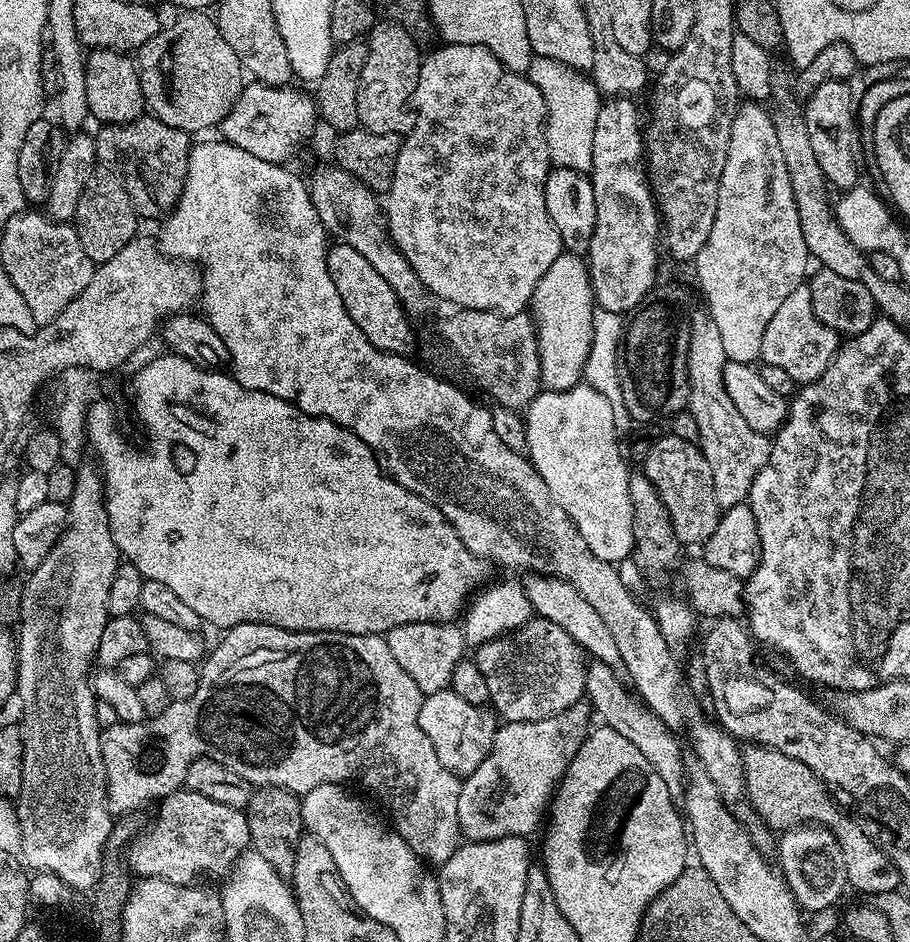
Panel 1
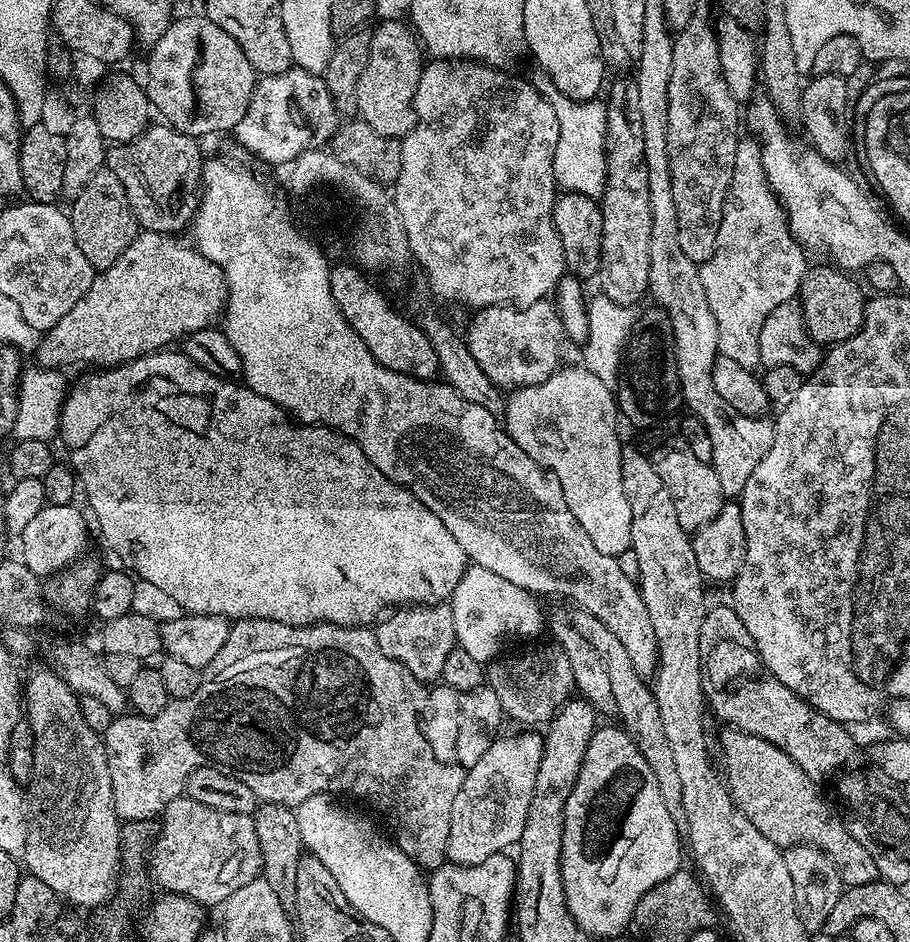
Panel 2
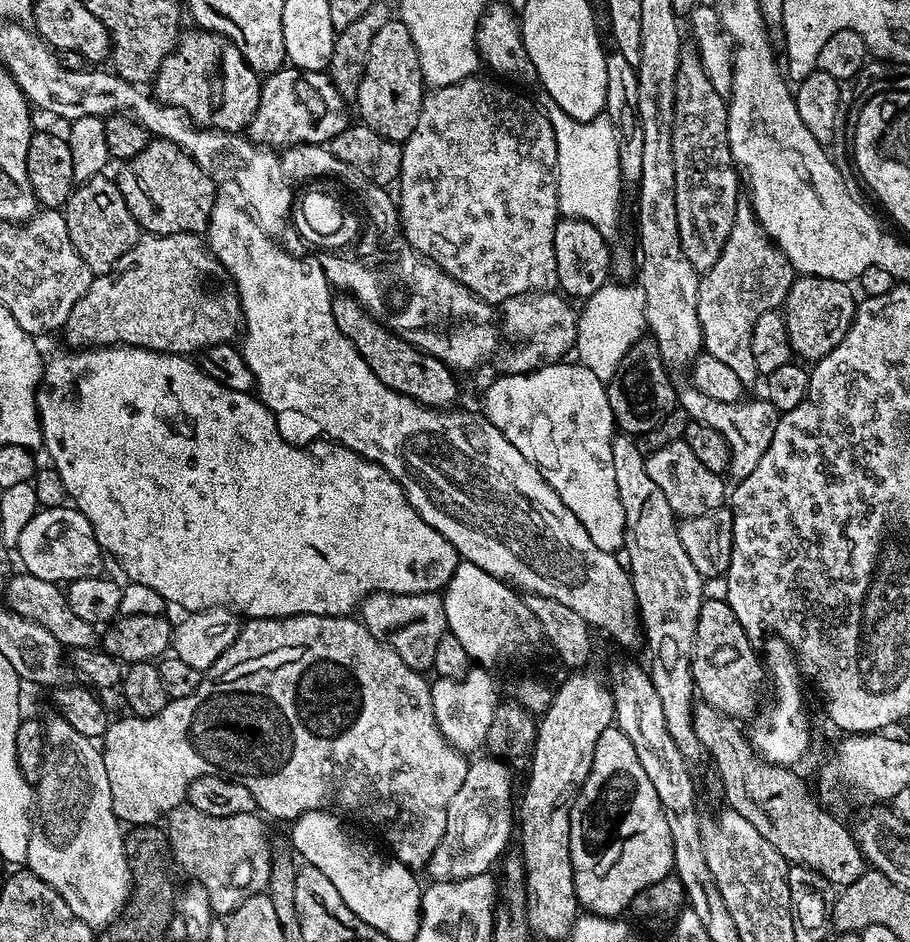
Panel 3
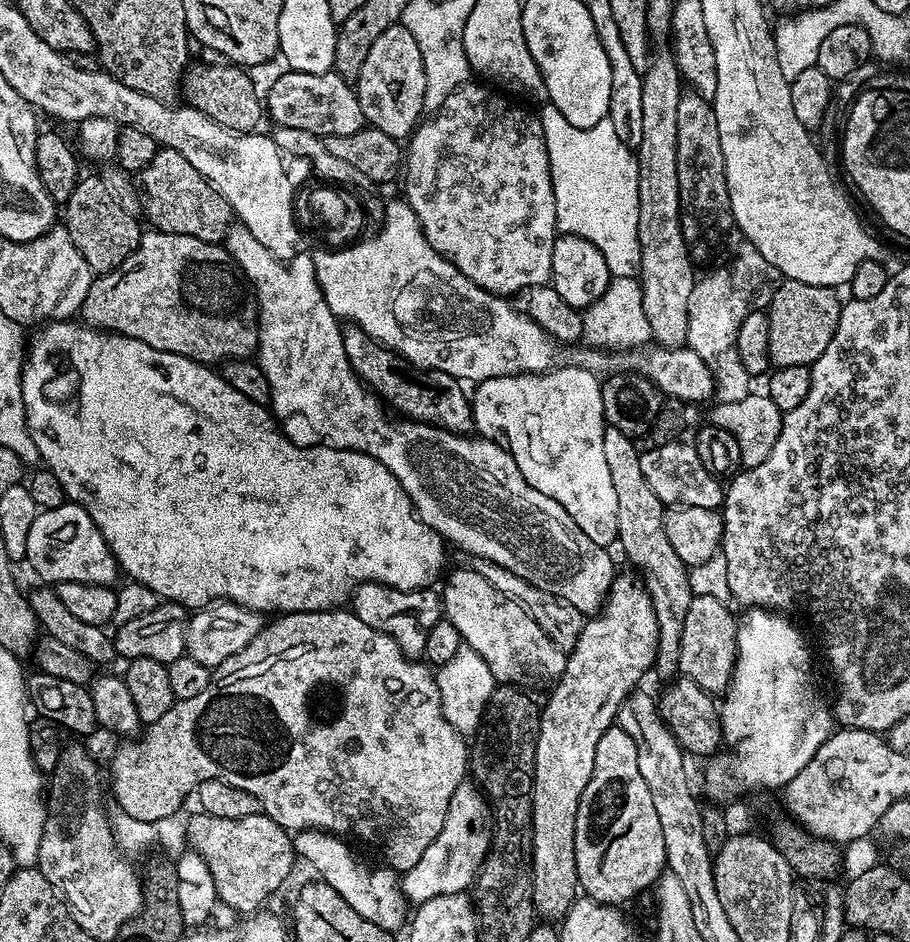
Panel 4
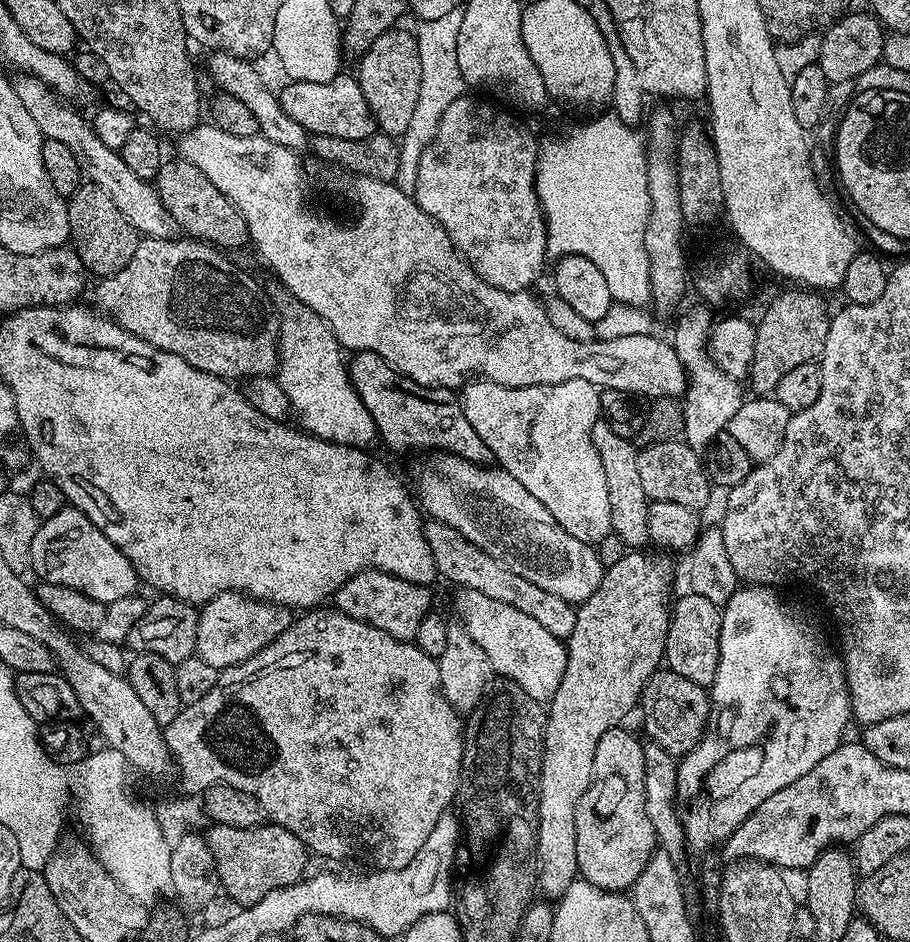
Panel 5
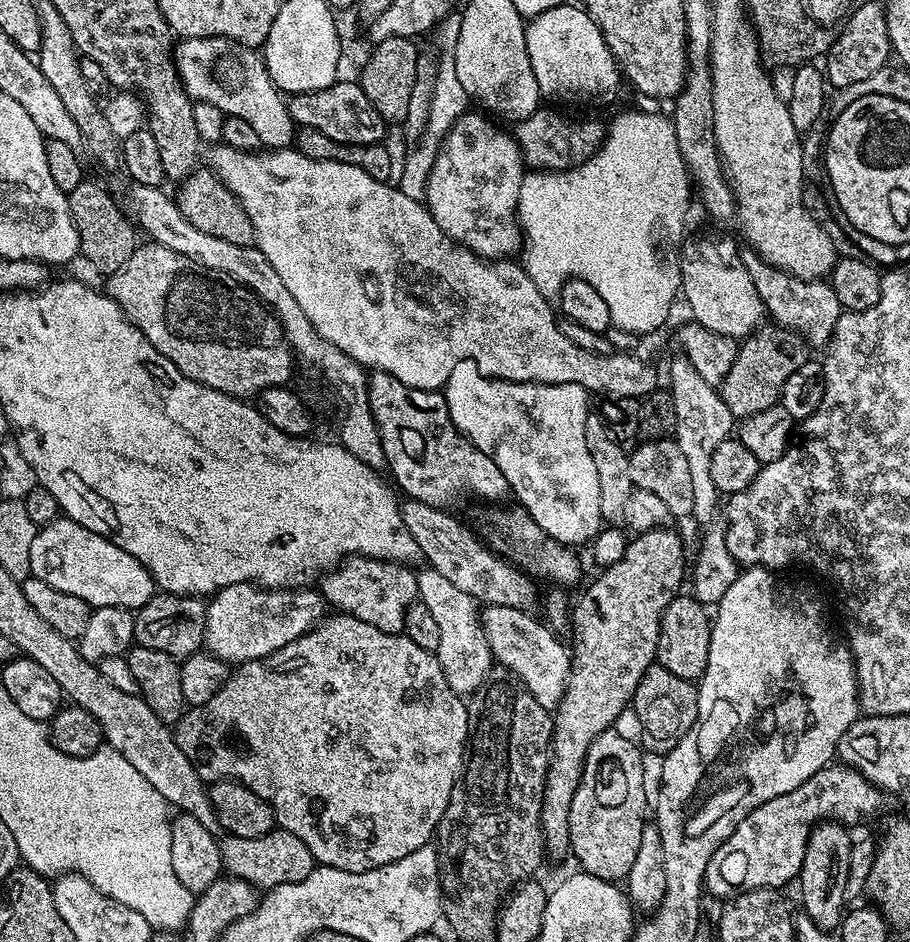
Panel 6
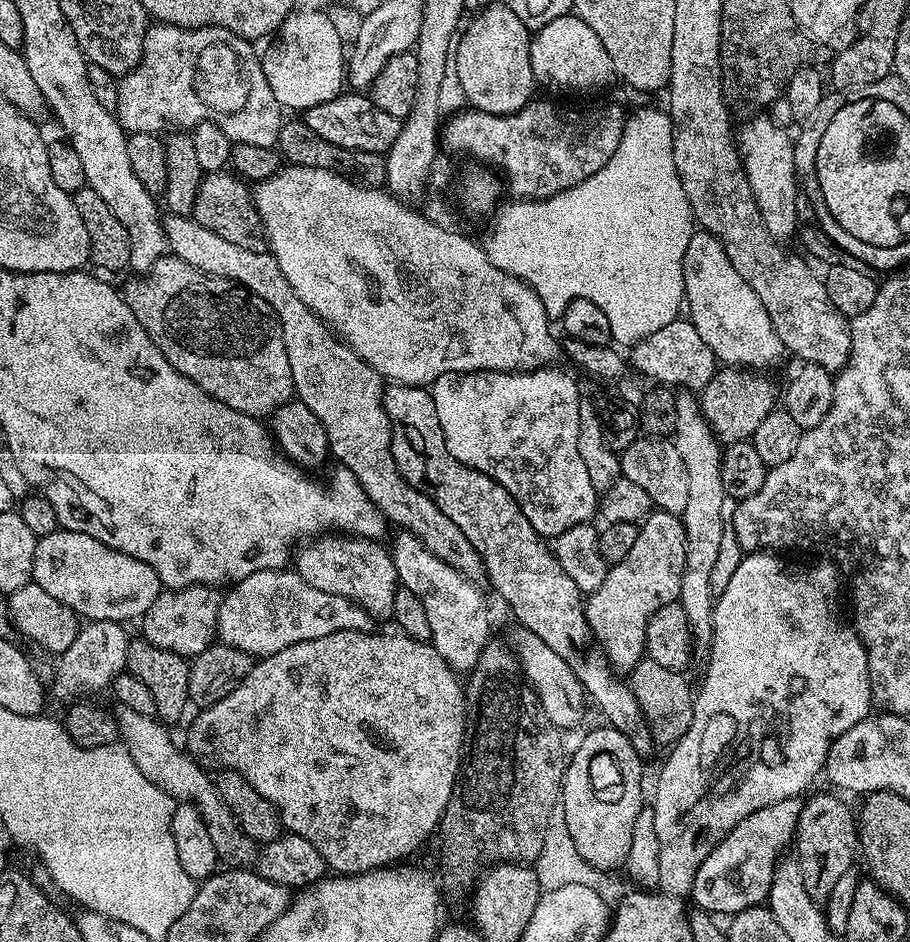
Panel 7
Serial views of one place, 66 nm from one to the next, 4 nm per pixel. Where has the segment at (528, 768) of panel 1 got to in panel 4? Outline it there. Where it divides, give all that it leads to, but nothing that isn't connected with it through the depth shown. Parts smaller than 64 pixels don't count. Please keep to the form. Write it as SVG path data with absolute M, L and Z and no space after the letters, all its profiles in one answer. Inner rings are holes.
M465 782L454 790L454 798L450 798L450 806L446 810L446 822L442 822L442 830L430 846L426 846L426 854L418 858L418 866L414 866L402 876L402 892L413 905L418 906L435 896L467 893L476 872L481 871L486 857L492 848L494 835L494 817L492 809L479 787L475 783Z

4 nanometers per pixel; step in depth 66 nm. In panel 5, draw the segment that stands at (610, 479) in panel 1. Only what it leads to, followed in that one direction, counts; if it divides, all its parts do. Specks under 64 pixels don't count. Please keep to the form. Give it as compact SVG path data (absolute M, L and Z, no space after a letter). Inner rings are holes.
M483 378L473 381L462 391L464 417L470 426L474 426L474 430L478 430L478 438L482 438L494 460L496 456L495 463L518 478L518 482L522 482L522 486L526 486L526 490L530 490L530 494L534 494L534 498L538 498L538 502L542 502L542 506L554 514L566 534L593 546L600 545L604 539L613 535L606 475L592 441L595 422L602 416L601 389L581 380L525 388L502 386Z

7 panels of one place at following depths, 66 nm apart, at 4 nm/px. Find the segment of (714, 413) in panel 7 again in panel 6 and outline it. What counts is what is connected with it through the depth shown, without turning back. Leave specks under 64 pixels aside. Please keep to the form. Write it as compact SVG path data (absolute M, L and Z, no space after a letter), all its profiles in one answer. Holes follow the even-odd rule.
M779 326L771 327L761 327L739 345L730 370L719 381L720 397L736 418L753 416L767 408L777 407L786 378L790 378L798 366L810 359L809 349L791 331Z

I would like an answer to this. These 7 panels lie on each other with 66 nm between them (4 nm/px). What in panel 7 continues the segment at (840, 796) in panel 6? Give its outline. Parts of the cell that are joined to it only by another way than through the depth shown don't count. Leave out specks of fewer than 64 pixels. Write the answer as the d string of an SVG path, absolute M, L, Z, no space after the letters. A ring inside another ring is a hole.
M796 798L780 800L735 824L706 858L706 862L702 862L692 883L691 903L709 914L735 914L763 905L782 856L780 850L787 844L789 847L793 839L794 818L798 816L801 805L801 801Z

